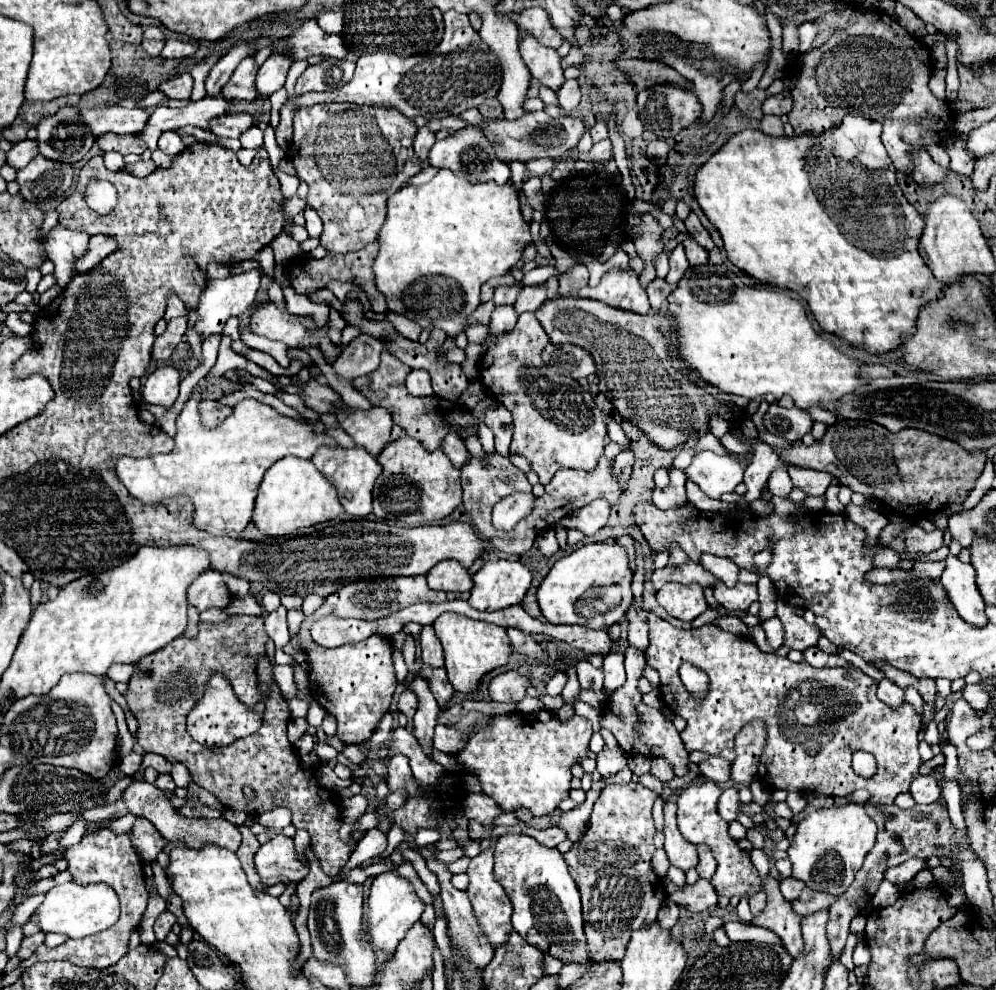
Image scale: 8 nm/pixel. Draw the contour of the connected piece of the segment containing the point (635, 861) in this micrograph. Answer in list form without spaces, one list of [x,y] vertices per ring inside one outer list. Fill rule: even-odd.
[[[636,782],[606,784],[594,802],[586,834],[574,842],[570,852],[564,854],[564,860],[568,862],[570,874],[576,880],[582,896],[584,934],[588,958],[592,962],[620,962],[630,934],[638,928],[654,924],[656,914],[666,900],[664,884],[650,866],[654,852],[652,836],[656,830],[652,820],[652,804],[656,798],[660,796],[654,790]],[[600,870],[604,872],[604,880],[610,878],[610,882],[606,882],[610,888],[606,890],[598,888],[604,884],[600,882]],[[614,884],[620,888],[612,888]]]

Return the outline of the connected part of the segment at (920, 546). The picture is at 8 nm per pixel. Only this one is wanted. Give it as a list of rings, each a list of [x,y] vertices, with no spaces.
[[[912,526],[904,532],[904,538],[906,538],[906,552],[900,558],[912,558],[912,554],[928,554],[938,550],[944,540],[944,530],[926,532],[918,526]]]

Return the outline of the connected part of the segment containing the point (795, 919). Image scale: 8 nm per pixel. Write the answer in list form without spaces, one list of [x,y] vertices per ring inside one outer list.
[[[772,876],[766,878],[766,894],[768,894],[766,910],[760,916],[756,916],[750,924],[754,924],[754,926],[766,924],[768,930],[772,930],[780,936],[780,940],[790,956],[800,956],[804,950],[804,940],[802,940],[802,932],[800,932],[802,918],[798,914],[794,914],[790,904],[780,896],[778,880]]]

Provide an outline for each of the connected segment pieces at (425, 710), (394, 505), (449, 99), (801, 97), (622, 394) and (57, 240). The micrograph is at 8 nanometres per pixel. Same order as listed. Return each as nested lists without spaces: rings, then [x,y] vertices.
[[[422,676],[410,678],[410,686],[406,686],[406,688],[410,688],[418,698],[418,708],[416,708],[416,714],[412,720],[414,736],[420,742],[420,746],[424,748],[424,752],[430,754],[434,726],[436,726],[436,718],[440,714],[440,706],[428,688],[428,682]]]
[[[402,436],[382,450],[378,462],[384,470],[374,486],[374,514],[378,518],[420,526],[450,516],[462,504],[460,470],[452,466],[442,450],[428,452],[416,438]]]
[[[444,12],[444,38],[436,48],[436,56],[426,58],[400,58],[390,52],[364,54],[356,62],[356,72],[350,84],[334,92],[308,92],[288,98],[280,108],[280,130],[286,134],[276,134],[276,142],[286,148],[290,144],[290,122],[294,112],[302,106],[314,106],[318,102],[350,102],[356,106],[380,106],[396,108],[406,118],[446,118],[452,114],[462,114],[464,110],[478,106],[484,98],[498,94],[500,68],[496,56],[482,44],[480,36],[468,22],[466,14]]]
[[[842,4],[842,10],[832,10],[826,12],[824,16],[812,20],[812,24],[818,28],[818,32],[824,30],[834,30],[830,38],[818,46],[812,48],[810,52],[802,54],[796,62],[796,66],[790,70],[794,78],[794,88],[792,88],[792,110],[788,112],[788,122],[792,124],[796,134],[802,132],[814,132],[822,134],[830,128],[836,128],[844,116],[862,116],[870,118],[882,124],[882,144],[886,146],[892,164],[896,170],[910,174],[912,160],[910,160],[910,148],[914,144],[926,146],[932,142],[941,142],[954,136],[956,133],[954,123],[956,116],[948,108],[946,100],[934,98],[934,94],[928,88],[928,78],[930,78],[930,52],[926,46],[910,36],[892,16],[878,12],[878,10],[862,10],[858,6]]]
[[[556,296],[548,300],[538,312],[536,312],[540,324],[544,326],[546,334],[554,344],[576,344],[584,348],[596,364],[596,376],[598,376],[598,388],[600,392],[612,402],[614,410],[628,422],[632,422],[638,430],[644,432],[644,436],[658,446],[660,450],[674,450],[676,446],[684,444],[688,438],[704,436],[708,432],[710,416],[718,414],[726,422],[734,422],[742,416],[742,408],[732,406],[730,402],[720,402],[714,394],[710,394],[710,384],[704,382],[704,386],[698,386],[690,378],[698,378],[698,374],[682,366],[682,370],[676,370],[672,366],[672,352],[682,362],[674,338],[674,326],[676,320],[672,314],[636,314],[626,312],[618,308],[608,308],[606,304],[598,304],[596,300],[584,300],[578,296]]]
[[[60,224],[50,230],[50,238],[46,240],[46,256],[54,262],[54,272],[58,274],[60,288],[64,288],[70,282],[70,276],[76,274],[76,272],[72,272],[72,264],[74,264],[74,260],[78,256],[82,256],[86,252],[88,240],[90,240],[88,234],[84,234],[84,232],[72,232],[72,230],[68,230],[68,228],[60,226]]]

